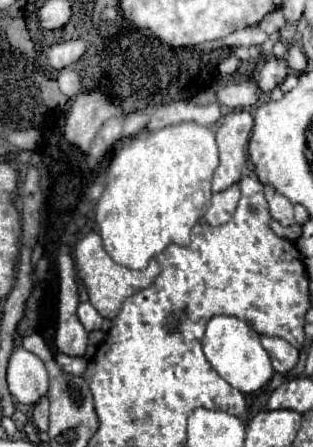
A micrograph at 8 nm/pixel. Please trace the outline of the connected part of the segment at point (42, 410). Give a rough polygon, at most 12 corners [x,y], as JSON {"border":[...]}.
{"border":[[42,398],[32,412],[38,430],[48,430],[48,400]]}

